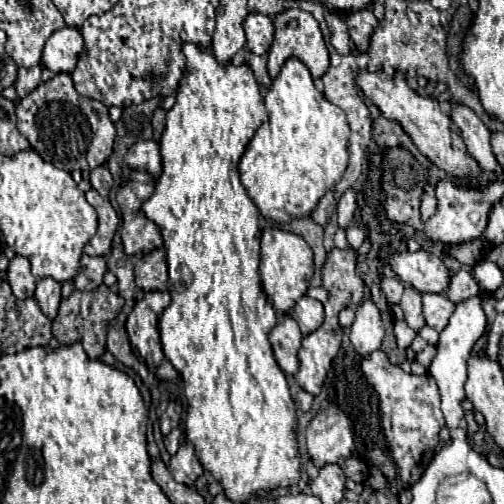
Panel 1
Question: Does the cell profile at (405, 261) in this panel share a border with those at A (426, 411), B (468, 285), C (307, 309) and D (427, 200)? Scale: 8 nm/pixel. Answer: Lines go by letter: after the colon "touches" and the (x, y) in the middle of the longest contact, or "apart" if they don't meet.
A: apart
B: touches (449, 283)
C: apart
D: apart

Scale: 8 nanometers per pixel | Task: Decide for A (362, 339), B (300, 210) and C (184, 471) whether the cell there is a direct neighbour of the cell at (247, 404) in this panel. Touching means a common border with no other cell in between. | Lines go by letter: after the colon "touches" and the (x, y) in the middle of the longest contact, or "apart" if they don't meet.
A: apart
B: touches (242, 155)
C: touches (196, 455)

